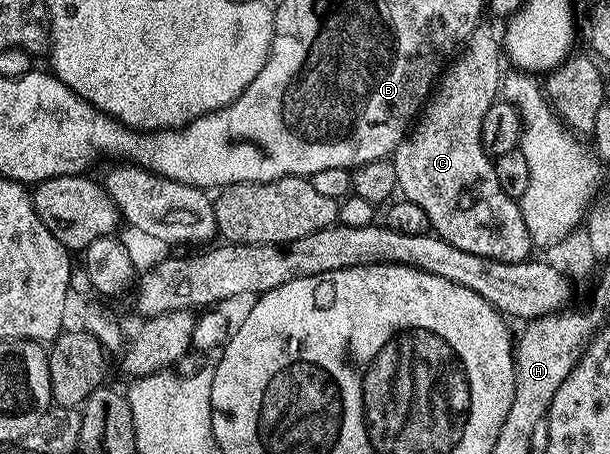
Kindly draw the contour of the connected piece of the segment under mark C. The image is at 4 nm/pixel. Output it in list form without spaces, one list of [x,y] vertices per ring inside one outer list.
[[[485,28],[475,30],[461,53],[445,67],[416,125],[394,149],[392,161],[401,197],[424,208],[424,216],[428,216],[430,221],[430,230],[439,238],[476,256],[501,262],[524,262],[531,257],[532,243],[524,224],[522,207],[508,196],[508,192],[504,192],[504,188],[500,188],[494,158],[486,153],[482,143],[484,116],[488,116],[488,108],[499,101],[503,77],[502,58],[498,55],[498,42],[493,32]]]

